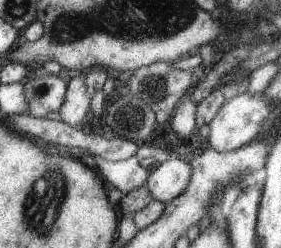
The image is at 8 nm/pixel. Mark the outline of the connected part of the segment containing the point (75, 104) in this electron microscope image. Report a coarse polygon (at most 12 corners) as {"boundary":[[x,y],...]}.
{"boundary":[[85,73],[73,76],[66,102],[62,120],[77,130],[91,105]]}

